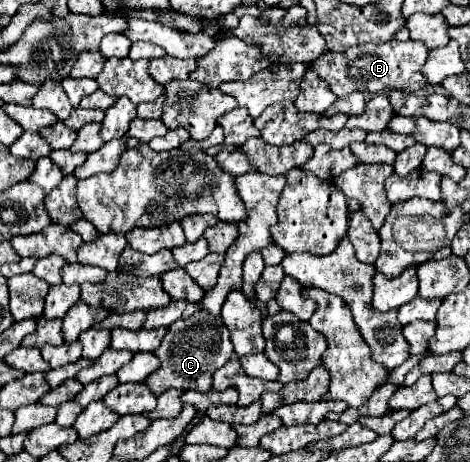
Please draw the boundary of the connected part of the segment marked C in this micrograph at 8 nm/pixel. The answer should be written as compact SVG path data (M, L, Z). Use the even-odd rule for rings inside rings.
M199 311L187 319L175 321L169 327L167 337L161 341L159 349L155 351L161 355L161 367L151 373L151 377L145 381L147 387L161 395L163 391L177 387L177 389L195 389L195 391L211 391L211 379L213 373L225 365L233 357L233 347L229 341L229 329L223 323L221 315L211 315L209 311ZM171 351L171 353L169 353Z

